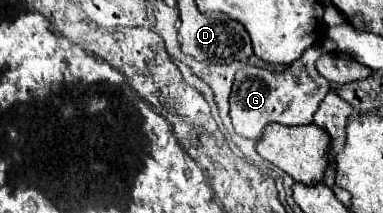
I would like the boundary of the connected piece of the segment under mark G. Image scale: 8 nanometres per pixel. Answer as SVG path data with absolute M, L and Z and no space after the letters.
M329 41L307 49L299 61L289 65L285 71L267 71L259 67L243 67L235 75L233 91L231 91L231 121L235 133L245 139L259 141L267 123L281 123L281 125L309 125L313 123L313 113L317 111L323 97L329 93L329 81L325 81L317 69L315 61L329 51Z

